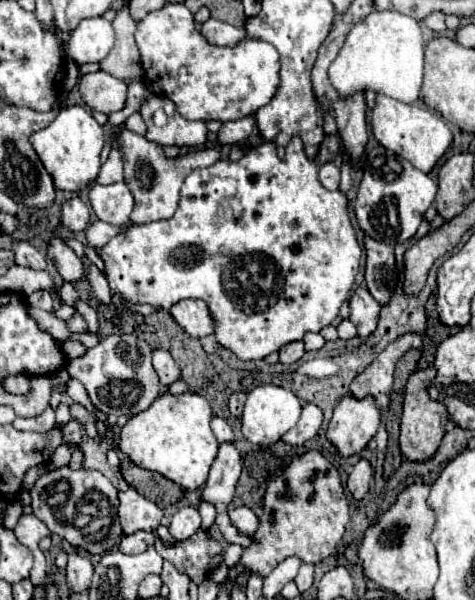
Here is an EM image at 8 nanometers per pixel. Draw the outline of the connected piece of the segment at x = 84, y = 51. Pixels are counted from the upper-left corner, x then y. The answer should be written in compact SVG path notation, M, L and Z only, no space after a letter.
M103 16L85 18L71 32L69 56L77 64L101 62L113 48L113 42L115 42L115 32L109 20L105 20Z

